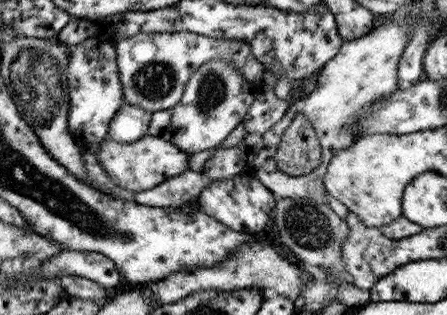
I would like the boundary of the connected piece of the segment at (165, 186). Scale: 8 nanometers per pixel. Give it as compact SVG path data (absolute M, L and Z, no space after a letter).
M187 168L180 175L170 177L148 190L135 192L132 200L144 206L176 207L196 198L210 183L210 177Z

